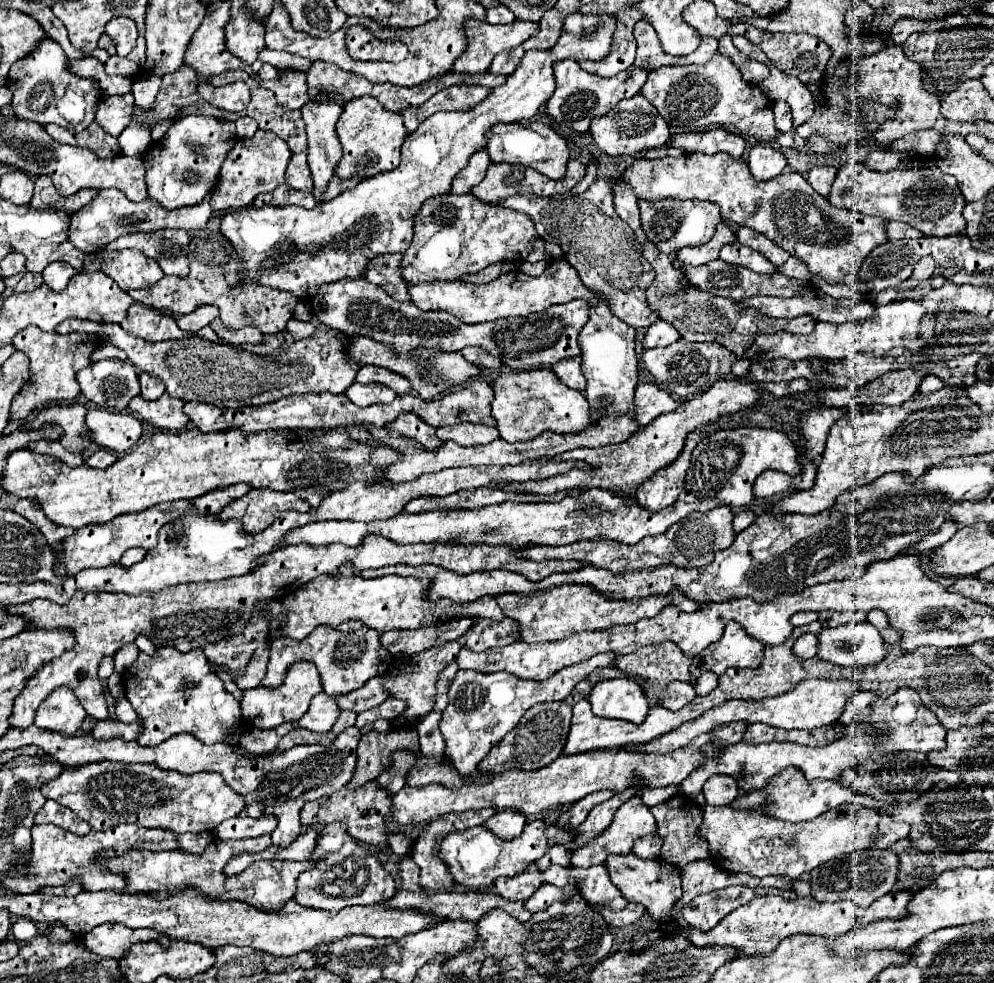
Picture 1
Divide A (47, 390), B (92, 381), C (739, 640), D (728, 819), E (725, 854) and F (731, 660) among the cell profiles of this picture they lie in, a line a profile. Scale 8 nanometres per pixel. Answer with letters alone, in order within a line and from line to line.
A
B
C F
D E

